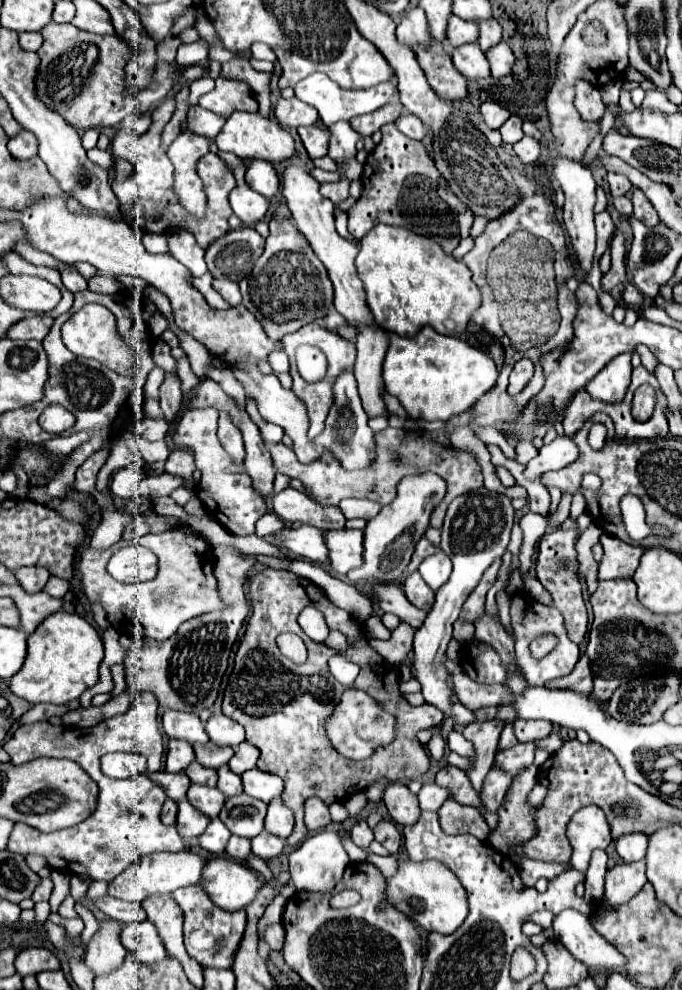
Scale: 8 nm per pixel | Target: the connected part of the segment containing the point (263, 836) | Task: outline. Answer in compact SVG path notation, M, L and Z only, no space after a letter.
M262 830L256 838L252 838L252 854L258 856L258 858L262 858L262 860L274 858L274 856L278 856L282 852L284 842L286 840L278 838L278 836L272 836L270 832Z

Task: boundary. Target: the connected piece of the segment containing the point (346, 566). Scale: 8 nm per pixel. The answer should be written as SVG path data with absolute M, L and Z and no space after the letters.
M358 529L330 530L324 532L328 546L330 566L336 574L348 574L352 568L362 564L363 531Z

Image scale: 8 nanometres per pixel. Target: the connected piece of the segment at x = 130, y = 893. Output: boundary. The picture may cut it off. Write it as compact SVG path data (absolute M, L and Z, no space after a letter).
M190 850L176 852L176 854L166 854L166 852L148 854L148 856L142 856L138 862L134 862L130 868L126 868L114 882L110 882L108 894L124 902L142 902L146 896L154 892L172 892L176 888L200 884L204 866L206 866L206 860L200 854L194 854Z

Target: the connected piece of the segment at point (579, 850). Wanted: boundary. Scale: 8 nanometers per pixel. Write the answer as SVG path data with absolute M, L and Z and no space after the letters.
M588 806L588 808L578 810L572 816L566 834L574 848L570 864L580 872L586 872L594 850L598 848L606 850L608 844L612 842L608 820L598 806Z

